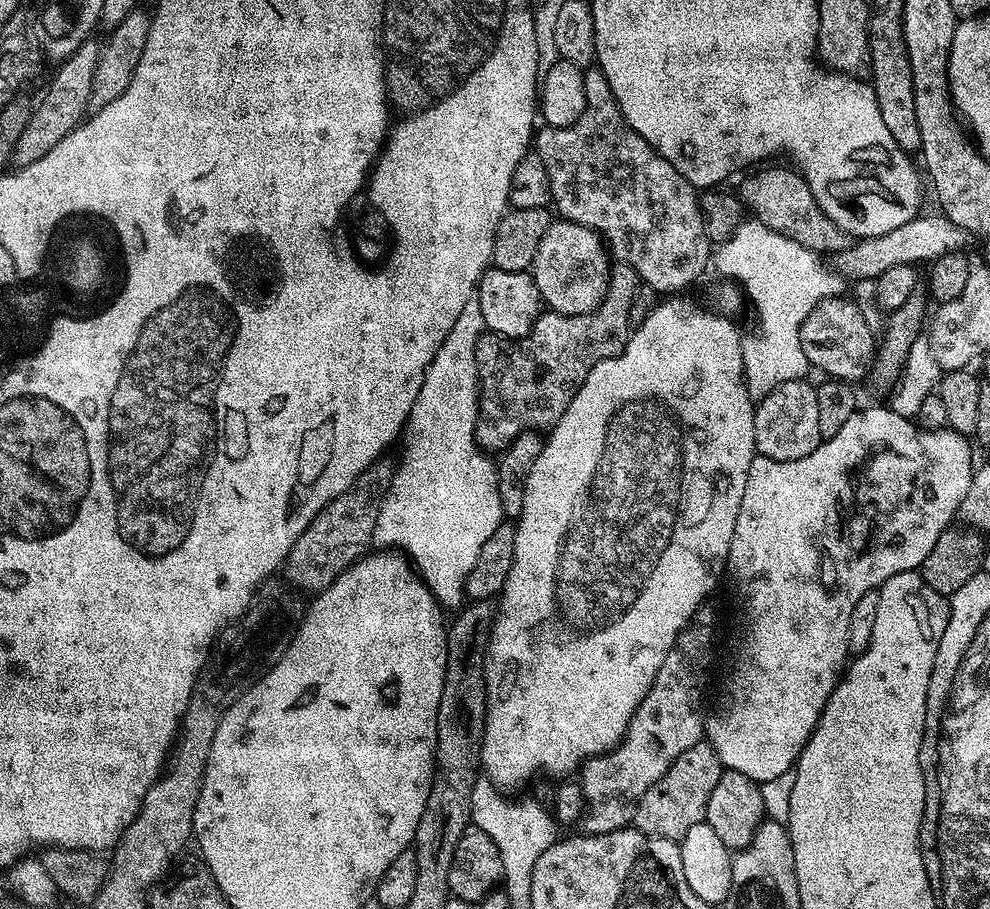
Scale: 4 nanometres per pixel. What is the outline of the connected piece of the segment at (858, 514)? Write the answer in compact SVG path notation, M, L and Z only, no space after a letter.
M889 406L863 408L850 415L838 434L829 440L821 439L814 454L806 454L806 458L798 458L794 462L778 462L758 454L750 462L746 494L742 494L738 522L734 522L734 538L730 542L726 565L727 579L732 579L732 584L736 587L736 600L740 603L740 629L737 630L736 641L732 644L732 661L728 664L728 677L724 680L724 692L728 696L722 697L717 702L716 709L707 713L706 740L727 771L746 774L746 778L757 782L778 778L778 774L793 771L800 751L816 728L818 718L846 667L850 656L850 614L854 606L858 606L858 598L862 598L862 594L878 590L887 580L894 578L894 574L910 573L919 569L926 554L934 550L934 542L938 542L938 538L953 523L954 517L960 511L960 504L966 498L966 490L970 490L974 463L972 464L972 448L965 437L948 428L929 430L919 427L911 419L900 417Z

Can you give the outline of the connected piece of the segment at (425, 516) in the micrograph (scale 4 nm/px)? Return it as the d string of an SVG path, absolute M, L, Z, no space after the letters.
M472 299L466 302L466 306L462 306L462 314L458 314L457 321L450 328L450 334L446 336L446 342L442 342L442 346L438 346L438 354L434 354L434 362L430 362L430 366L426 370L426 378L422 382L422 390L418 394L418 398L414 402L411 414L408 415L408 423L406 425L406 440L408 436L408 445L404 448L404 457L401 458L400 464L395 465L392 481L388 487L388 493L384 495L384 501L380 503L378 510L378 522L374 526L374 534L372 535L373 545L380 550L395 550L408 557L413 568L420 573L420 579L424 581L424 585L432 591L432 596L436 603L445 609L452 608L456 610L465 603L466 593L464 587L466 580L470 578L470 570L474 570L474 562L478 562L478 553L482 551L482 545L488 541L490 534L494 534L494 530L498 530L498 526L505 523L506 517L502 510L502 498L498 494L498 467L497 461L493 459L489 453L485 452L476 441L476 420L480 416L480 379L478 378L478 342L481 336L485 335L486 329L484 319L482 318L482 306L479 299Z

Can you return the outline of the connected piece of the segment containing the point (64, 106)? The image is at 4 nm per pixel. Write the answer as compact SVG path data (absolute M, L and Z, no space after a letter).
M90 38L82 44L64 61L59 63L59 68L52 81L48 84L48 93L32 109L32 117L22 130L22 138L18 138L18 146L14 146L14 155L12 155L12 164L16 168L25 168L30 166L30 162L38 162L42 154L50 154L66 134L70 134L76 128L80 127L82 121L89 115L90 94L94 84L94 69L97 60L100 57L101 45L96 39Z

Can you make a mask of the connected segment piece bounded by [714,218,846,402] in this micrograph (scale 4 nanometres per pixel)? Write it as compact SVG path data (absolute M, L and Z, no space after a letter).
M755 218L744 219L726 243L715 245L714 268L737 280L732 279L756 311L756 332L747 333L740 341L744 381L753 402L766 398L782 382L803 380L809 375L798 321L806 319L818 302L841 295L846 288L844 277L820 260L821 253L806 250L794 238L770 230Z

